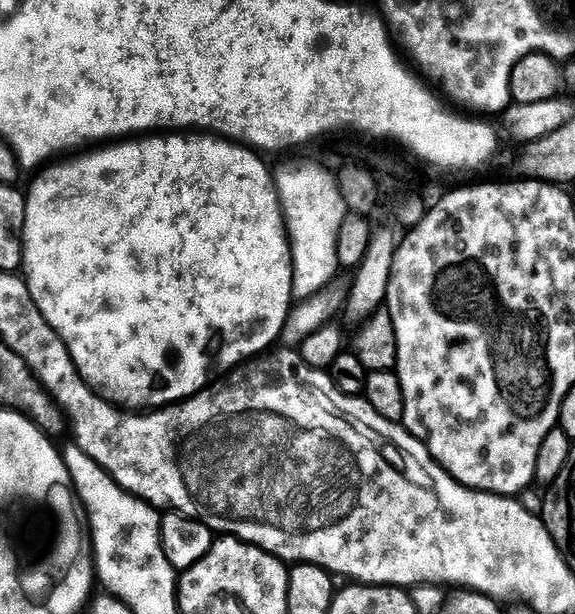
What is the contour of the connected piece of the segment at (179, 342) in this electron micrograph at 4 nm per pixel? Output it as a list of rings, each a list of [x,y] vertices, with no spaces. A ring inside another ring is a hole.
[[[147,134],[142,138],[127,138],[122,142],[112,143],[110,146],[96,148],[99,148],[96,152],[87,152],[84,156],[75,156],[72,160],[65,161],[64,164],[52,163],[50,166],[44,167],[36,175],[40,176],[32,182],[31,189],[26,189],[25,199],[27,205],[25,206],[25,222],[23,223],[23,266],[21,272],[26,279],[27,289],[37,306],[37,310],[41,310],[45,322],[49,322],[49,326],[53,326],[55,333],[65,342],[65,346],[77,366],[80,378],[101,399],[107,400],[110,404],[114,404],[116,408],[124,410],[166,408],[168,404],[177,404],[180,400],[188,400],[189,397],[196,396],[198,392],[208,387],[209,379],[207,380],[207,375],[215,376],[211,378],[222,377],[231,369],[240,367],[244,362],[266,353],[272,347],[270,344],[274,340],[278,341],[282,335],[283,326],[293,307],[294,266],[291,256],[291,241],[288,239],[283,208],[279,202],[279,191],[276,188],[276,177],[273,175],[272,169],[269,170],[263,165],[262,158],[264,159],[264,157],[262,155],[256,154],[250,147],[244,146],[242,143],[232,142],[215,134]]]

